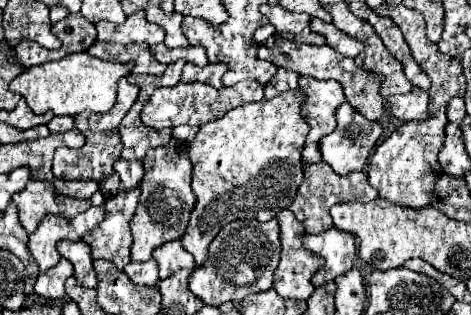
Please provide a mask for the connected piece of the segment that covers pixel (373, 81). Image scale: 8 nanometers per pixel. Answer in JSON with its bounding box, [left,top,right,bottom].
[258,33,386,121]

